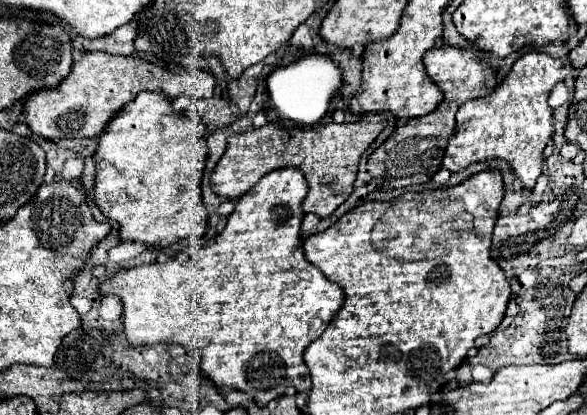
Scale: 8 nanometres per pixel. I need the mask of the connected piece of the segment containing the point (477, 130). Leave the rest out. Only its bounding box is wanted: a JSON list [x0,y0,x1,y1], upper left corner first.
[443,51,571,189]

